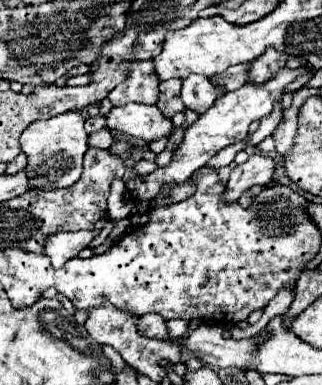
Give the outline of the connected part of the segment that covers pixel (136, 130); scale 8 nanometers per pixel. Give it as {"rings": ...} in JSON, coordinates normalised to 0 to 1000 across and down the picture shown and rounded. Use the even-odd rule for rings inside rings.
{"rings":[[[394,268],[382,278],[351,278],[332,299],[332,330],[444,361],[457,371],[506,361],[525,351],[537,319],[519,314],[481,273]]]}

